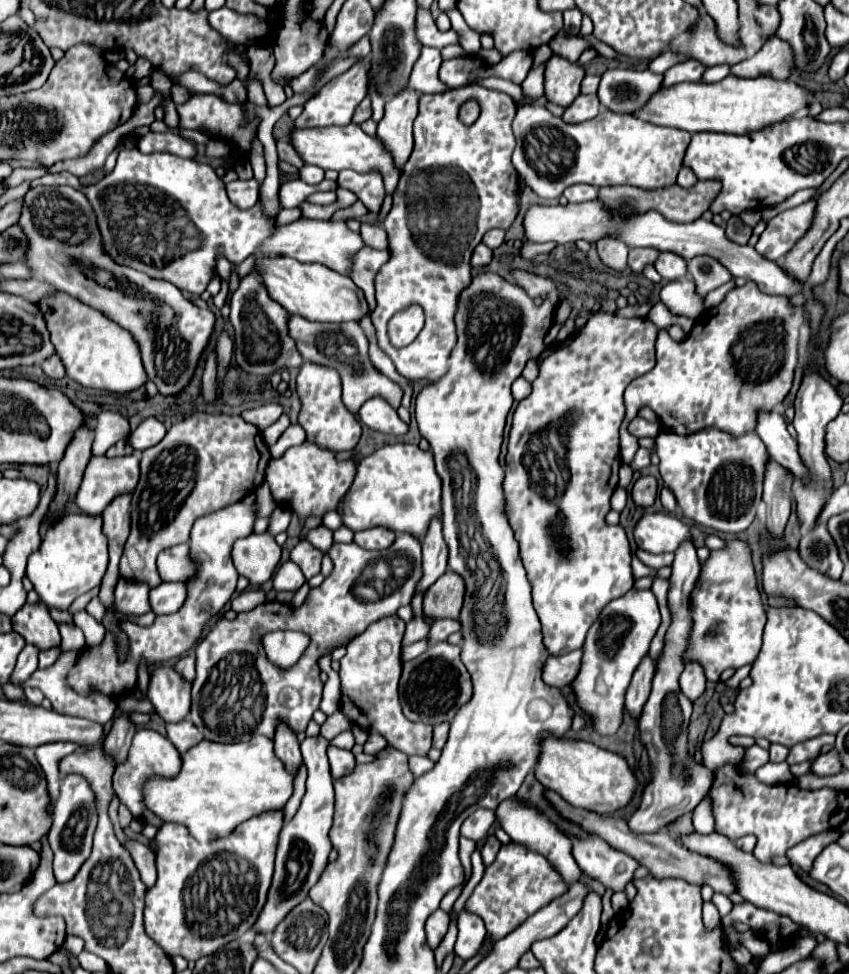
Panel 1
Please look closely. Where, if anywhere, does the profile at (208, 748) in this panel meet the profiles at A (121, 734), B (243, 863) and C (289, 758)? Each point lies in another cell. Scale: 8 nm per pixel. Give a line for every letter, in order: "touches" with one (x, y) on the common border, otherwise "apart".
A: apart
B: touches (221, 837)
C: touches (281, 759)

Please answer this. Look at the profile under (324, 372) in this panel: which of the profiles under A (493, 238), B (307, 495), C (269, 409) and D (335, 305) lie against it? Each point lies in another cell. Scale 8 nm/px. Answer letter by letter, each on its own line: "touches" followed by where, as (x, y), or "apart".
A: apart
B: touches (321, 445)
C: apart
D: apart

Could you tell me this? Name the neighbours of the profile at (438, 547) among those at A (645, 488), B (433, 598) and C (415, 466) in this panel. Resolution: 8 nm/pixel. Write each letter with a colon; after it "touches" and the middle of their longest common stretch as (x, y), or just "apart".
A: apart
B: touches (437, 579)
C: touches (428, 527)

